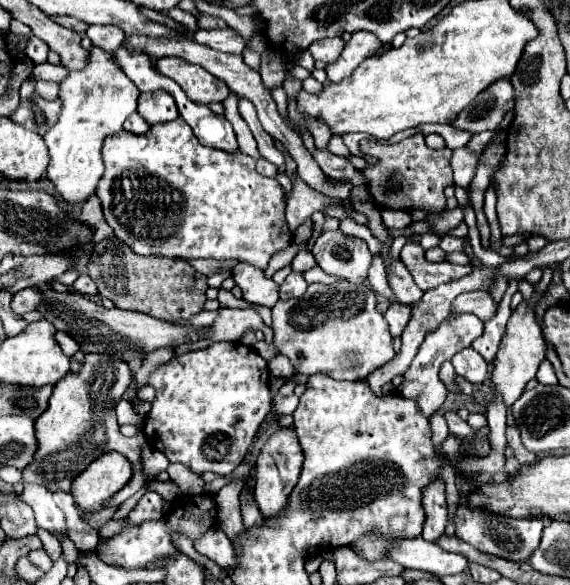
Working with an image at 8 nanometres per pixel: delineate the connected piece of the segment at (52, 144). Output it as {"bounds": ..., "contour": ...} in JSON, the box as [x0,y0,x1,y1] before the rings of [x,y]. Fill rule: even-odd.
{"bounds":[44,46,140,206],"contour":[[[92,46],[86,68],[70,70],[68,76],[60,82],[58,100],[62,102],[62,110],[58,122],[44,134],[44,142],[50,152],[50,166],[46,176],[54,184],[64,204],[76,206],[96,194],[98,182],[104,174],[100,156],[102,140],[108,134],[122,130],[126,118],[136,112],[138,96],[140,90],[116,64],[114,54],[98,46]]]}

